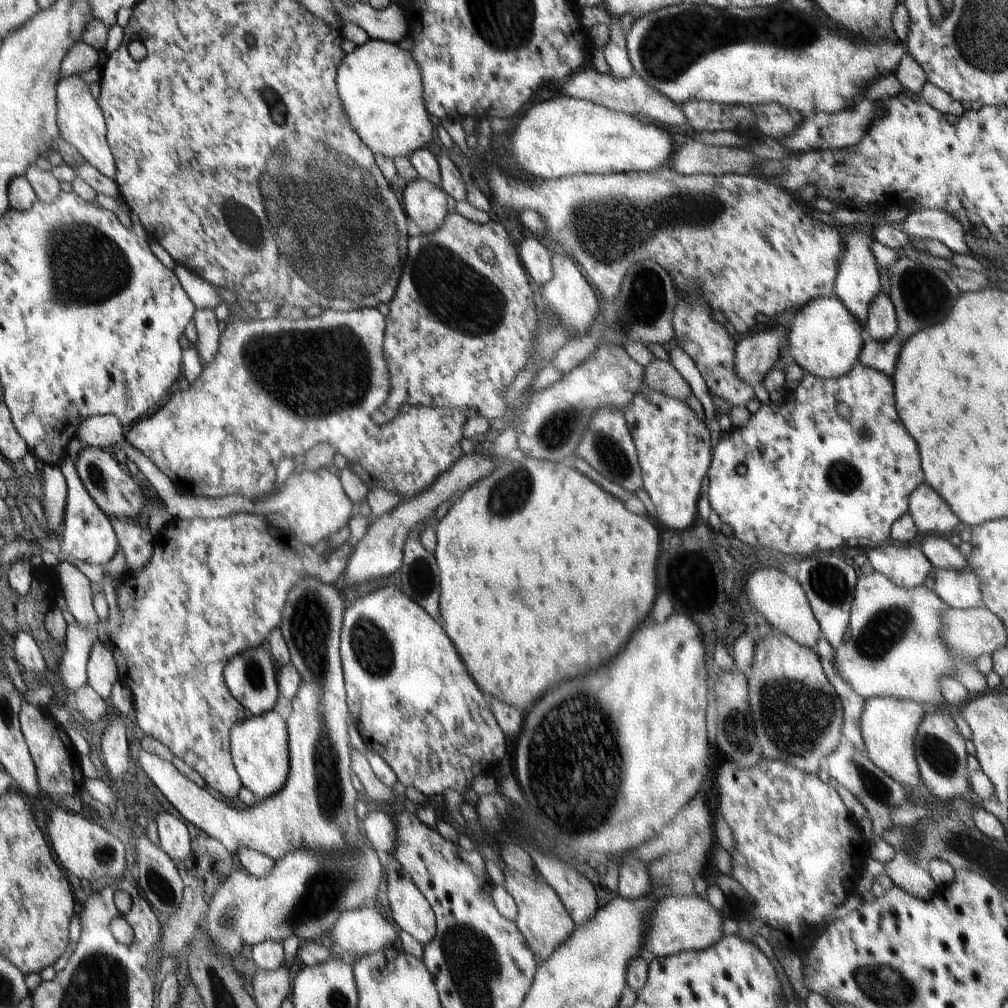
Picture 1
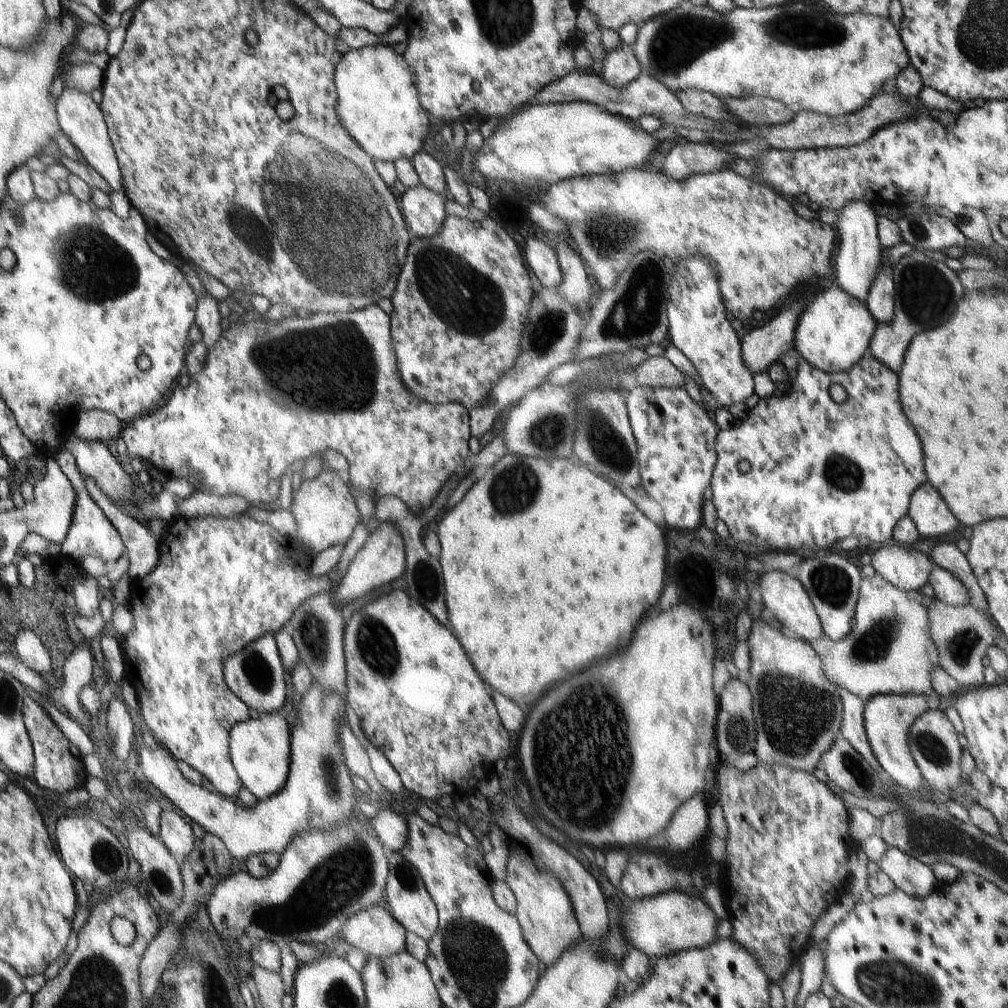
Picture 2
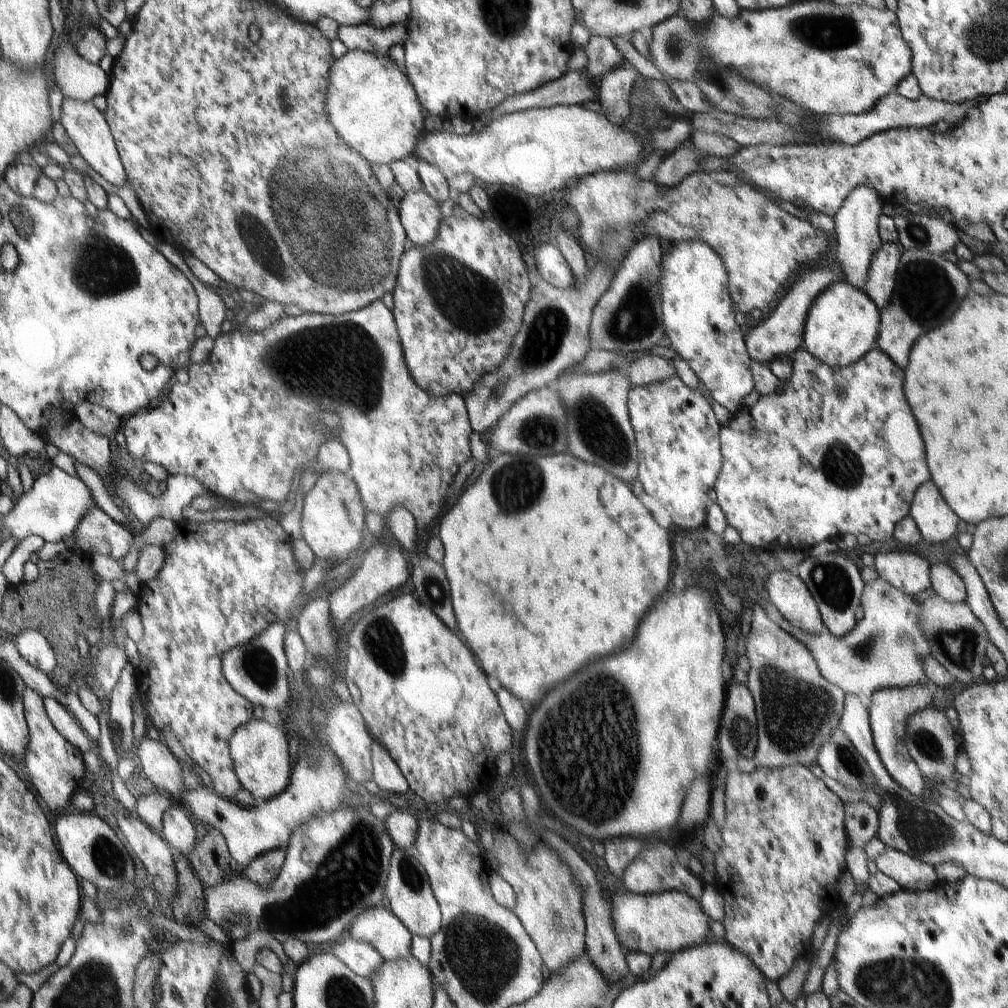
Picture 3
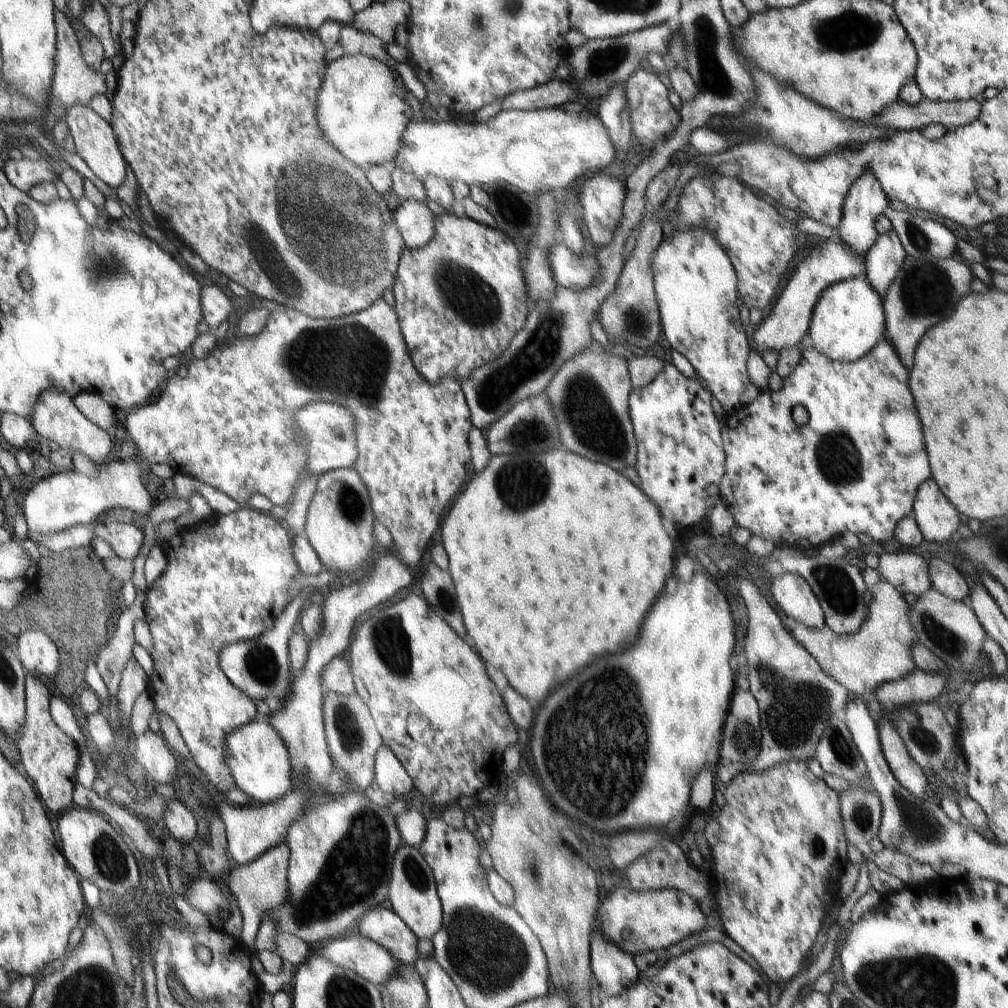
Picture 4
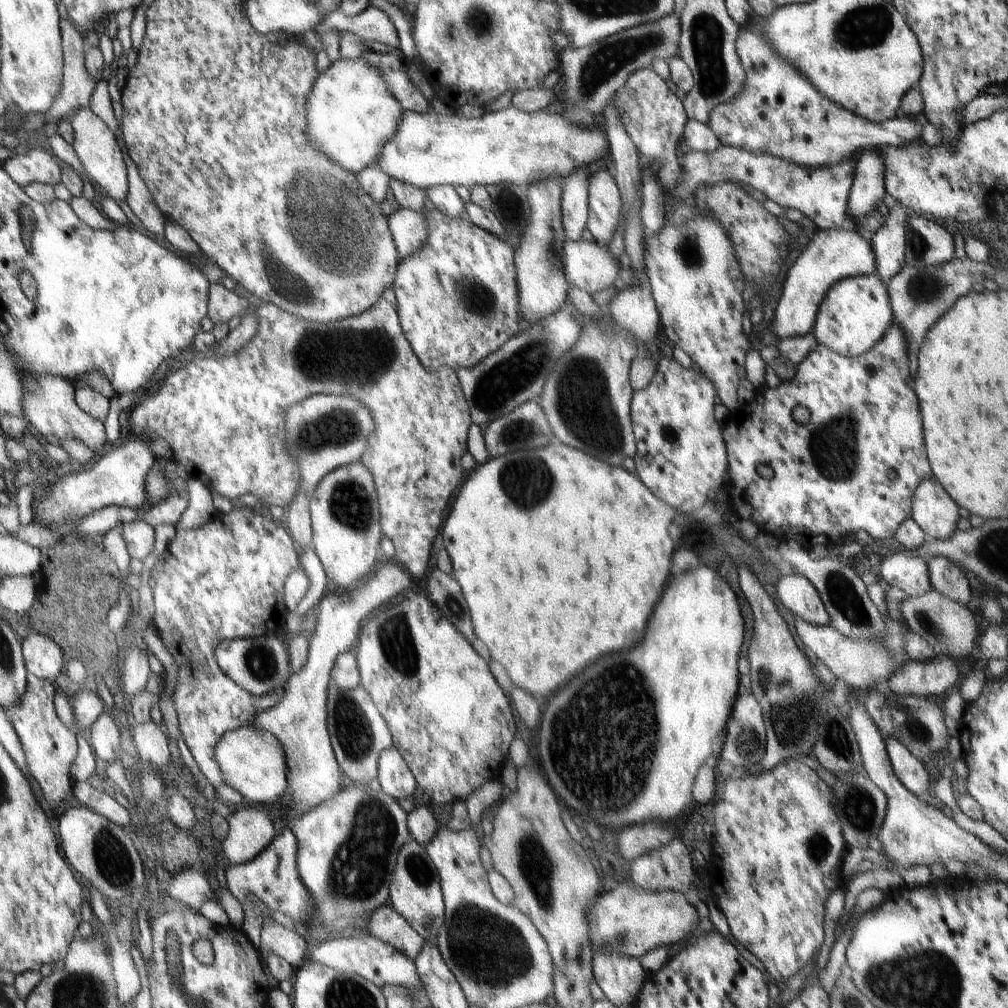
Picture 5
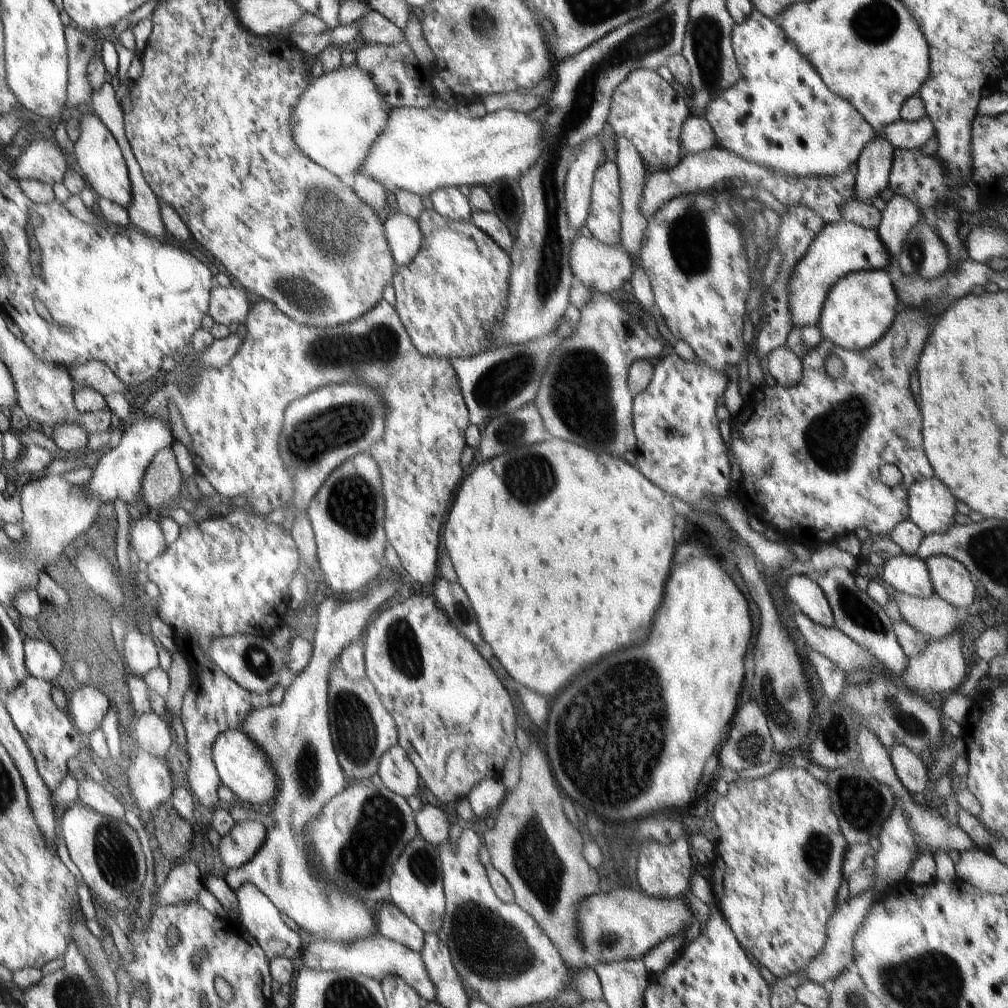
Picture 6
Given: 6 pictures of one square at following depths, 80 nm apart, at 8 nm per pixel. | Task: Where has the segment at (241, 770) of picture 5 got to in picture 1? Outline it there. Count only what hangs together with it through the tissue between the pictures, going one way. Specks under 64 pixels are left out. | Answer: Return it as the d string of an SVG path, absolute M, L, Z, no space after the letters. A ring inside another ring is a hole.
M270 710L254 715L250 720L236 724L229 736L233 766L243 787L259 800L280 792L286 783L290 762L287 725L279 714Z

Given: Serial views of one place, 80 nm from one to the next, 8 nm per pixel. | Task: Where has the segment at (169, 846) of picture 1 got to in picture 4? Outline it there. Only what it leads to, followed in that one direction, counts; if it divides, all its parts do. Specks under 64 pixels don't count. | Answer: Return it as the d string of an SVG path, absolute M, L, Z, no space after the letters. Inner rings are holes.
M178 799L168 800L164 810L164 834L170 835L175 841L191 845L196 838L196 819L190 810Z

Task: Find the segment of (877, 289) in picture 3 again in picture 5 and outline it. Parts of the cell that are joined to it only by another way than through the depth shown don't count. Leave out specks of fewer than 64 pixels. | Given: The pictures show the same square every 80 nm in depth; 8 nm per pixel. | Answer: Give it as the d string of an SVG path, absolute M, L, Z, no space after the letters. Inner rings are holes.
M902 205L895 206L885 217L882 228L868 235L867 241L871 246L875 262L874 275L878 275L885 285L903 269L906 263L905 224L910 213L910 210Z

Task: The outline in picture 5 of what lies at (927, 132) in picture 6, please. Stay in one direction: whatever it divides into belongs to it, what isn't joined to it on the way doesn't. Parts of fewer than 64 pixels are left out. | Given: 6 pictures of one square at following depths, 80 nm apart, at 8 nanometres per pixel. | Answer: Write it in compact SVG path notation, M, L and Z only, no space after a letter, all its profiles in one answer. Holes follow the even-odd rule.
M754 16L752 24L740 29L736 39L735 47L747 76L743 91L737 97L732 97L732 100L711 110L708 126L722 145L755 153L778 155L798 166L823 167L836 164L845 158L852 159L854 152L861 154L882 145L900 146L922 138L921 130L928 121L924 114L916 116L914 120L898 116L881 123L873 123L822 96L803 74L772 50L767 39L763 38L761 28L764 21Z

